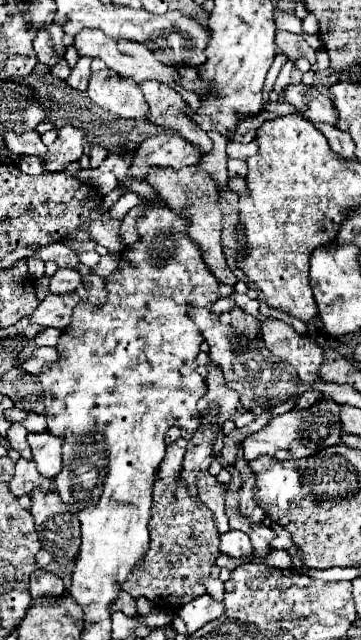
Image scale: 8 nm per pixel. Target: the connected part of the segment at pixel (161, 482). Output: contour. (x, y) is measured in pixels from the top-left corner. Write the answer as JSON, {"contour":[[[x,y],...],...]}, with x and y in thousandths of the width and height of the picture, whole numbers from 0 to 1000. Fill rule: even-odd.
{"contour":[[[496,683],[490,689],[463,695],[463,711],[440,730],[429,764],[424,764],[424,789],[418,789],[418,814],[413,814],[413,861],[385,877],[380,886],[363,889],[352,905],[335,911],[335,920],[368,933],[407,933],[429,948],[446,952],[490,952],[540,933],[568,927],[568,917],[551,914],[551,905],[584,898],[584,886],[607,870],[607,836],[590,817],[590,802],[557,786],[540,758],[496,758],[501,752],[479,742],[468,745],[468,733],[507,730],[518,689]]]}

